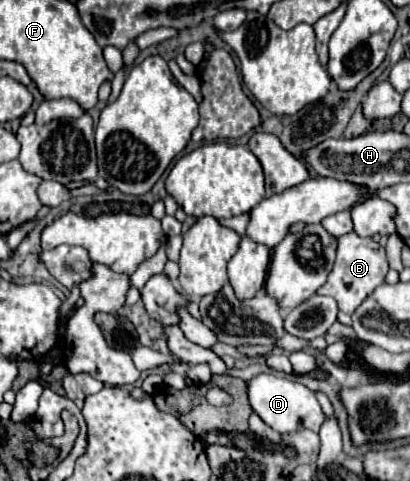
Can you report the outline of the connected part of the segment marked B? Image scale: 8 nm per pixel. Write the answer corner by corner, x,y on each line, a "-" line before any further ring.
354,231
348,235
338,237
338,251
336,251
336,261
334,267
328,275
328,281
318,289
320,295
330,295
336,299
338,309
344,313
354,313
360,303
382,283
386,283
386,273
388,273
388,261
384,255
384,247
380,247
376,241
370,237
360,237

